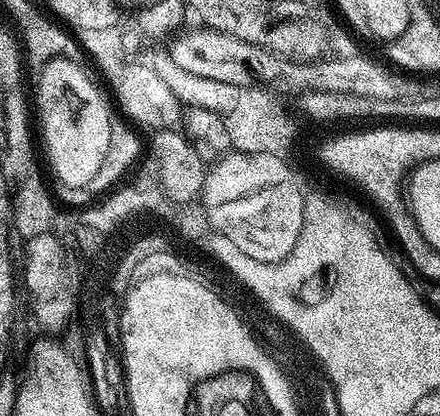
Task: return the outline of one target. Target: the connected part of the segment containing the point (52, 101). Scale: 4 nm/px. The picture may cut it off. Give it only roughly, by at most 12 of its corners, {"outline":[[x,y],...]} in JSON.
{"outline":[[83,64],[39,76],[47,162],[72,186],[93,178],[113,108]]}

